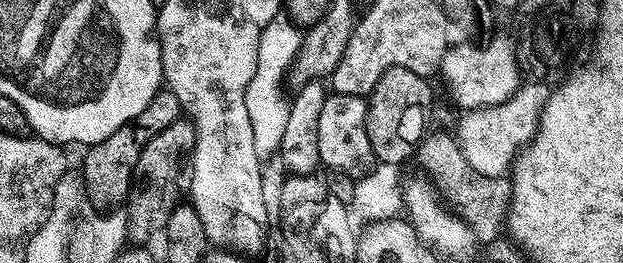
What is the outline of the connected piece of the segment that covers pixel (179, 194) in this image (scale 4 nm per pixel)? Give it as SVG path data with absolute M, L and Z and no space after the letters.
M181 116L176 119L176 123L164 127L164 131L160 131L160 135L156 135L156 139L152 139L144 151L140 151L124 206L131 242L146 243L154 229L165 230L169 217L183 200L184 191L190 188L196 137L194 122Z

